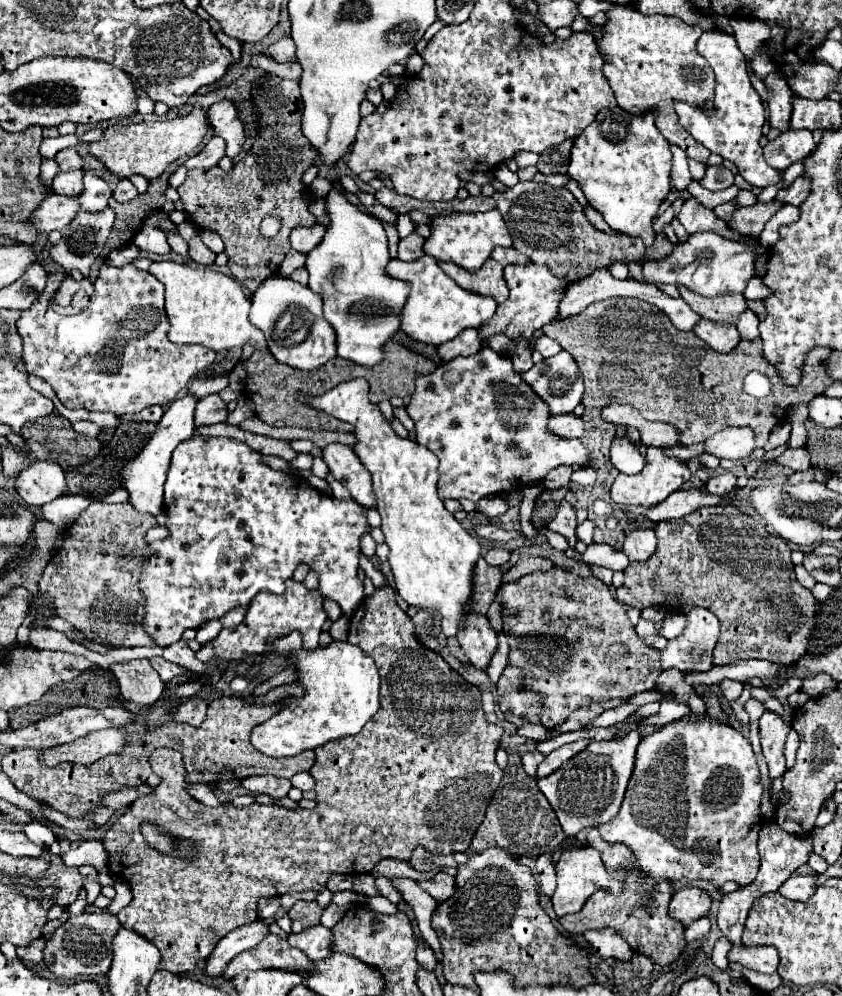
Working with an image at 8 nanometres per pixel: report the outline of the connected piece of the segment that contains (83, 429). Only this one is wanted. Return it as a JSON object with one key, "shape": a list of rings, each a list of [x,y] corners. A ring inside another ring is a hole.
{"shape":[[[80,420],[80,422],[74,422],[72,424],[72,428],[76,430],[76,432],[80,432],[80,434],[86,434],[86,436],[98,436],[100,432],[102,432],[102,426],[98,426],[98,424],[94,424],[94,422],[88,422],[88,420]]]}

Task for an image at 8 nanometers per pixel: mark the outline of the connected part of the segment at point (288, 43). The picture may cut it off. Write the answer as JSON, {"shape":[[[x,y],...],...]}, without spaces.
{"shape":[[[282,38],[264,50],[264,54],[276,62],[292,62],[296,60],[296,48],[290,38]]]}

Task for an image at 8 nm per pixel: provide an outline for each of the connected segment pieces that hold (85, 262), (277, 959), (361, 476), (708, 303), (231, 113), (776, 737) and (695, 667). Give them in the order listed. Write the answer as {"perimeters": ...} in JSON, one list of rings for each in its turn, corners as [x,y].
{"perimeters":[[[[104,208],[100,212],[86,212],[86,210],[78,212],[78,216],[74,216],[74,220],[66,228],[60,230],[62,238],[50,248],[50,258],[56,260],[66,272],[78,270],[86,278],[92,262],[102,254],[102,248],[110,234],[112,224],[114,224],[114,212],[110,208]]],[[[270,934],[256,948],[238,954],[228,964],[228,968],[224,972],[224,978],[230,980],[244,970],[268,970],[268,968],[296,970],[304,976],[306,968],[310,968],[310,966],[312,966],[312,962],[298,948],[290,948],[290,944],[284,938],[278,938],[276,934]]],[[[328,444],[324,448],[324,462],[330,468],[330,474],[350,490],[352,498],[366,506],[376,508],[374,494],[372,494],[372,480],[370,472],[362,468],[362,462],[358,460],[356,452],[344,444]]],[[[678,288],[680,296],[688,306],[698,312],[704,320],[718,320],[718,322],[728,322],[734,324],[740,316],[740,312],[746,310],[746,300],[742,294],[738,296],[718,296],[718,298],[706,298],[706,296],[696,296],[688,288]]],[[[230,100],[212,104],[208,110],[208,120],[214,128],[214,134],[226,140],[226,156],[236,158],[242,152],[244,144],[244,124],[240,122],[234,104]]],[[[774,712],[762,714],[760,740],[762,740],[762,752],[768,762],[768,770],[770,770],[770,782],[784,776],[784,772],[786,772],[784,742],[786,742],[788,732],[790,732],[790,726],[786,726],[778,714],[774,714]]],[[[694,608],[686,616],[684,632],[670,640],[660,652],[662,670],[678,668],[682,672],[706,672],[712,668],[712,650],[718,640],[720,622],[706,608]]]]}

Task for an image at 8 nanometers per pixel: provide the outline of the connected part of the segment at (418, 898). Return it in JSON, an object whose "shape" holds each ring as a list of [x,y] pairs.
{"shape":[[[392,878],[392,886],[400,892],[400,896],[404,898],[404,902],[408,902],[414,910],[414,916],[418,920],[418,928],[422,938],[430,944],[430,948],[434,950],[436,960],[440,962],[442,958],[442,950],[440,950],[440,942],[436,932],[432,930],[430,922],[432,922],[432,912],[436,908],[436,900],[430,898],[414,880],[410,878]]]}

